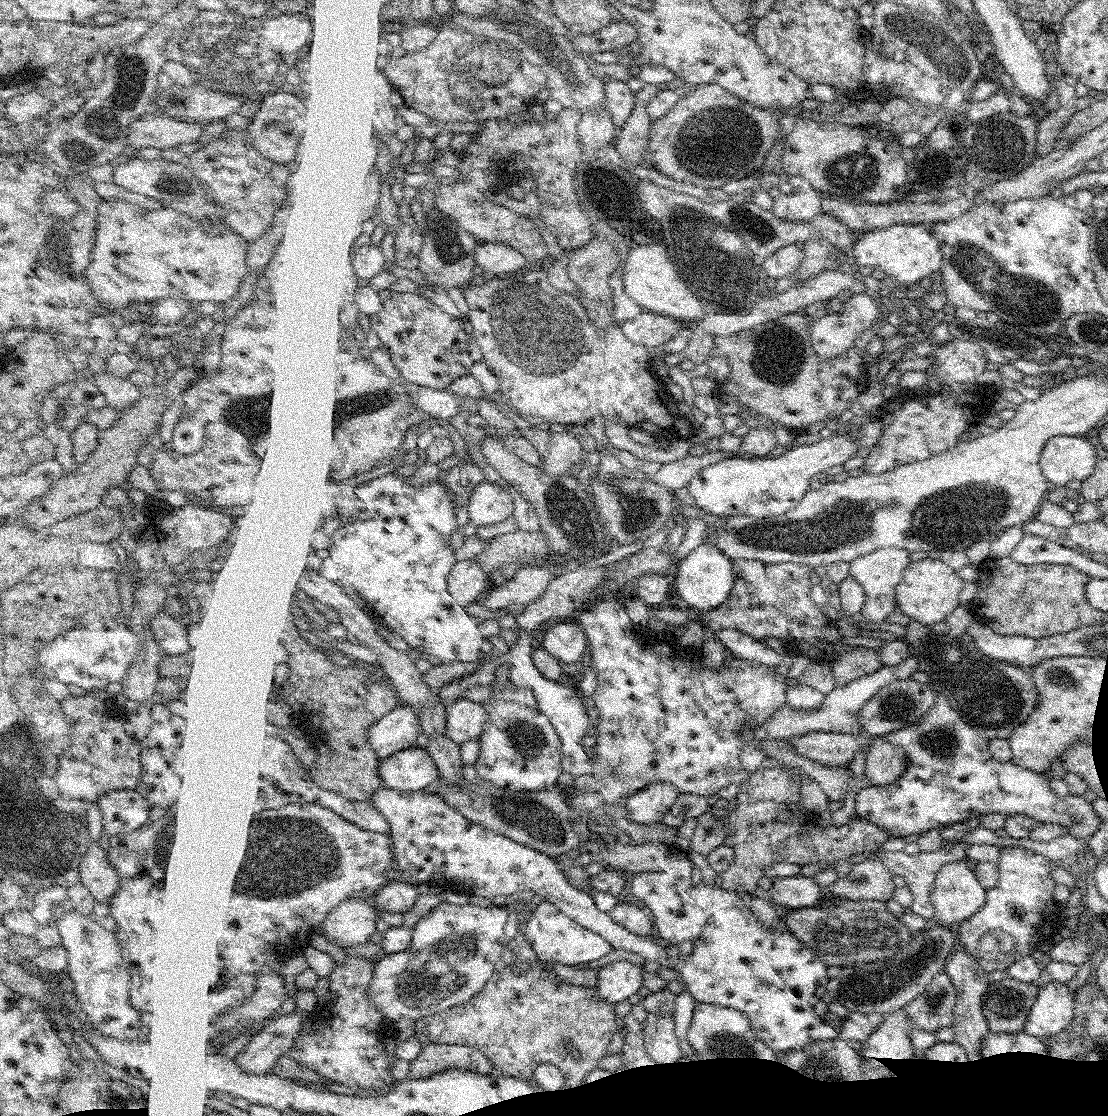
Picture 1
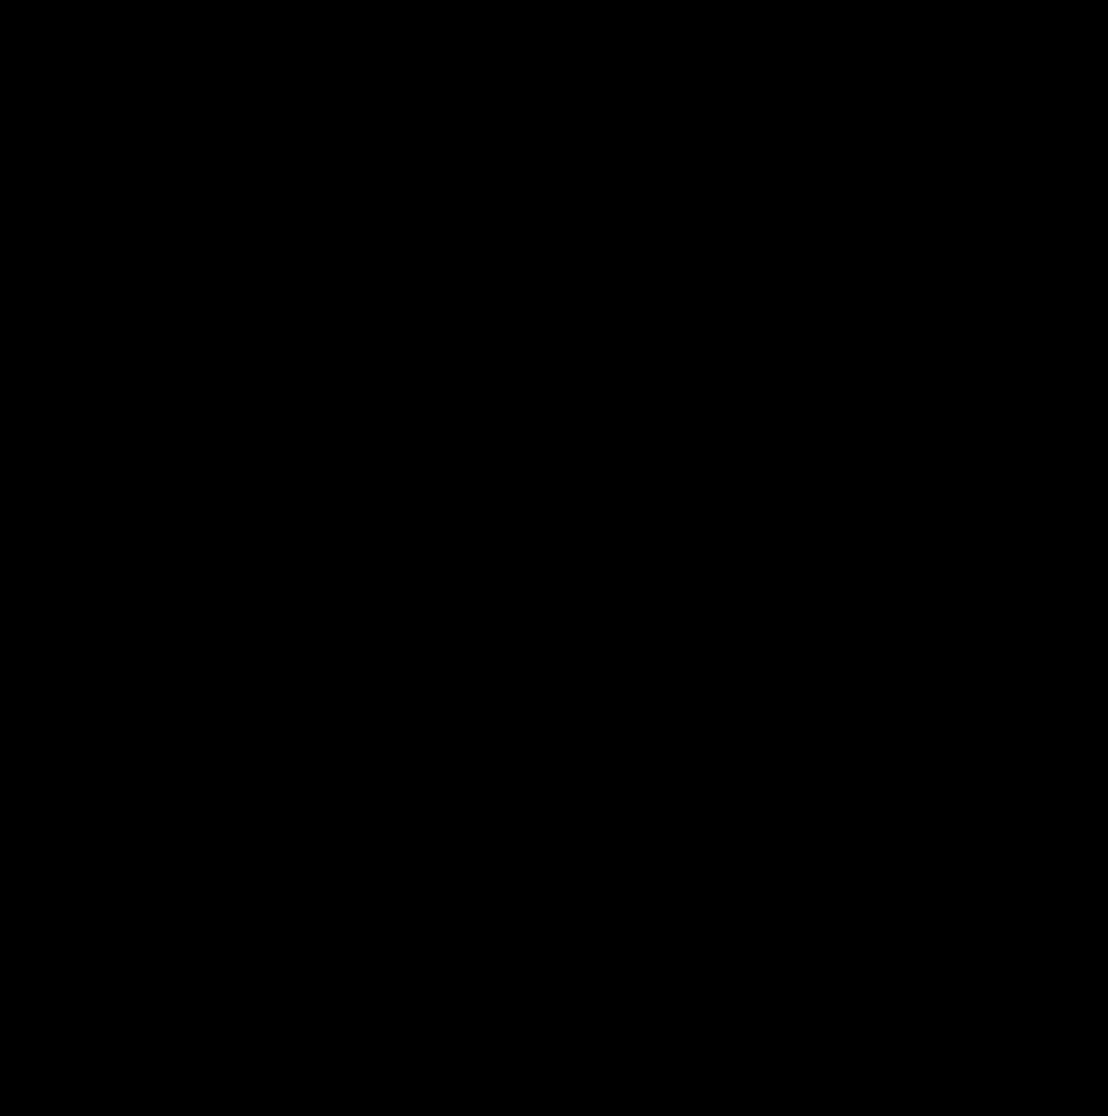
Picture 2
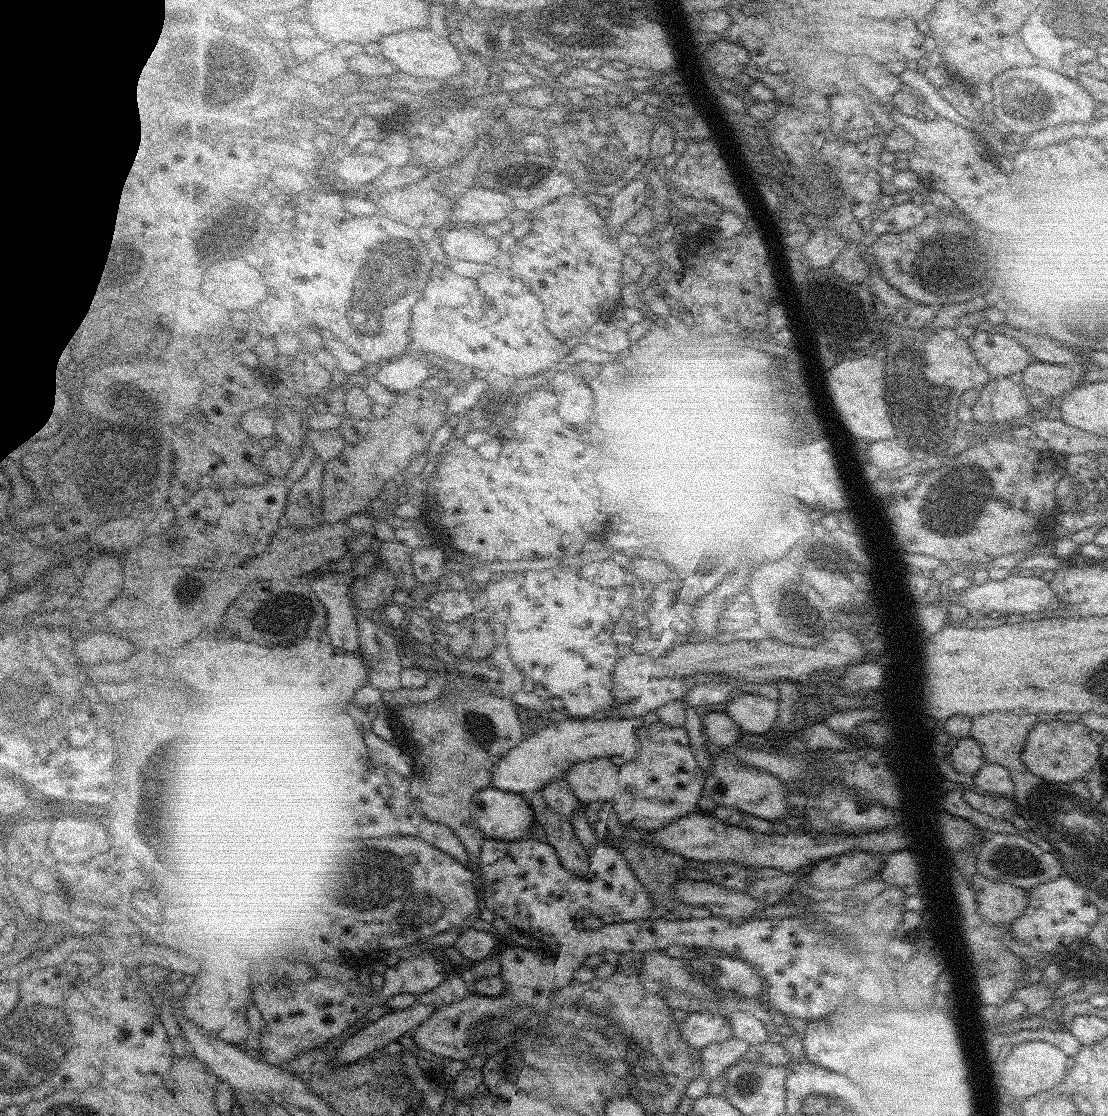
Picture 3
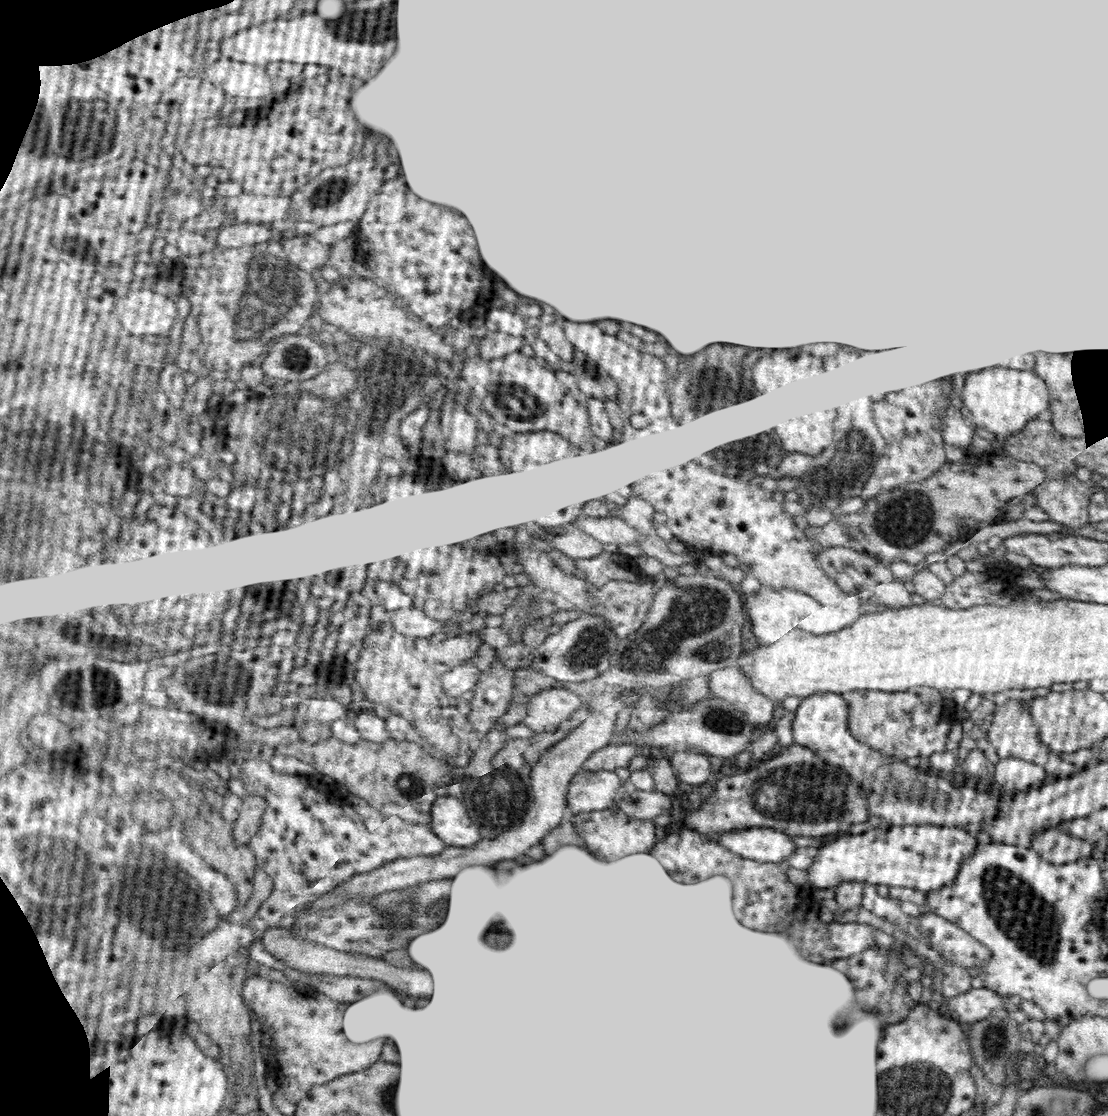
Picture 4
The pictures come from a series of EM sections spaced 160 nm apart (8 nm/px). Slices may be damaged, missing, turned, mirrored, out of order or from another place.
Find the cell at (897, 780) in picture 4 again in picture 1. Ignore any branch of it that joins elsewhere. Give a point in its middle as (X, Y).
(706, 580)

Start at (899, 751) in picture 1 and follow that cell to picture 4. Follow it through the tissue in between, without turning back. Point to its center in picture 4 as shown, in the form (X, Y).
(1055, 845)

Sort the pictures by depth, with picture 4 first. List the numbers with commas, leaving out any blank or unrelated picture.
4, 3, 1

